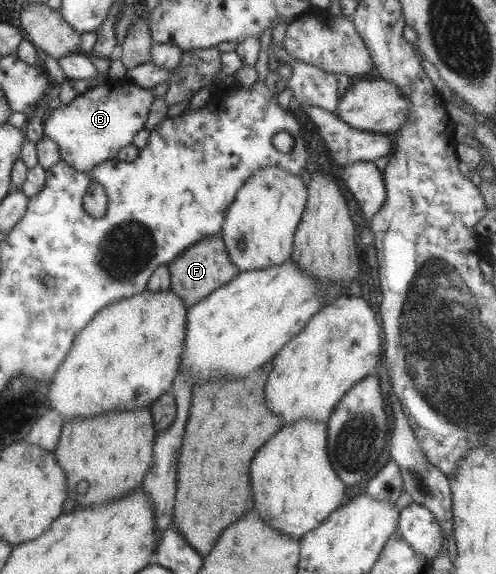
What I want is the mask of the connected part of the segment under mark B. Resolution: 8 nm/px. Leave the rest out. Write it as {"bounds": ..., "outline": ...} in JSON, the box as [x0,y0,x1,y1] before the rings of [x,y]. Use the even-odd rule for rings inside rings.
{"bounds":[42,77,153,172],"outline":[[[112,77],[91,89],[86,87],[83,93],[77,94],[74,100],[65,105],[53,104],[42,119],[42,135],[58,146],[59,160],[74,170],[90,172],[101,162],[109,158],[116,158],[121,148],[132,143],[134,134],[144,128],[153,98],[150,89],[134,86],[128,78]]]}

